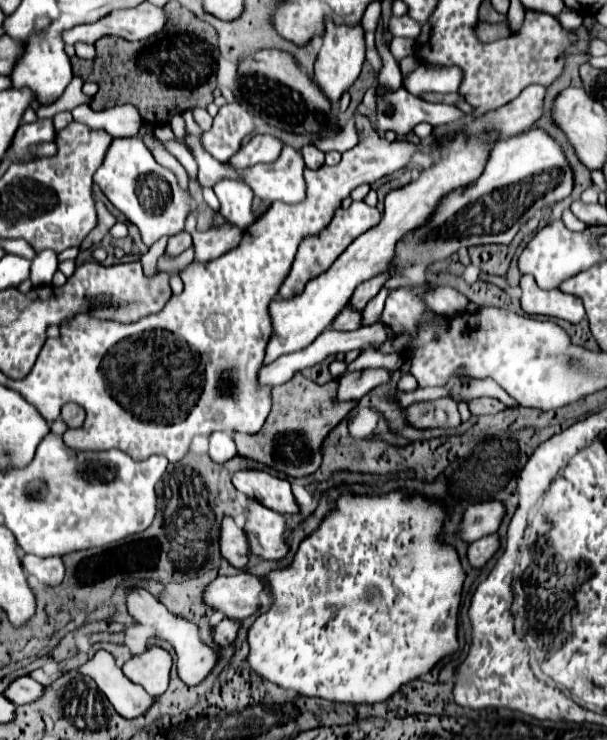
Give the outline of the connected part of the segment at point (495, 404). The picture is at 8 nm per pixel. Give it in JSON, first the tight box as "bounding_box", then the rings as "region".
{"bounding_box":[468,397,506,415],"region":[[[478,397],[478,399],[472,399],[472,401],[468,403],[468,407],[470,407],[470,413],[472,413],[472,415],[498,413],[498,411],[506,409],[504,403],[500,403],[498,399],[492,399],[492,397]]]}

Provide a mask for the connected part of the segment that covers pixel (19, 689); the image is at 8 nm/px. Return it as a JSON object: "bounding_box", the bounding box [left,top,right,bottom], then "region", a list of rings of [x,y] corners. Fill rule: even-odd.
{"bounding_box":[2,677,42,705],"region":[[[18,677],[4,689],[2,695],[8,701],[12,701],[14,705],[24,705],[24,703],[30,703],[42,695],[42,685],[32,681],[30,677]]]}

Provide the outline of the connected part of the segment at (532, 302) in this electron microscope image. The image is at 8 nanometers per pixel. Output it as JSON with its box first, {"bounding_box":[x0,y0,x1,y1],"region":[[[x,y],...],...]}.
{"bounding_box":[520,275,586,323],"region":[[[522,275],[520,289],[522,289],[520,307],[528,315],[546,315],[546,317],[564,319],[570,323],[580,323],[582,317],[586,315],[584,305],[578,297],[562,293],[560,289],[544,291],[536,285],[534,277],[530,275]]]}

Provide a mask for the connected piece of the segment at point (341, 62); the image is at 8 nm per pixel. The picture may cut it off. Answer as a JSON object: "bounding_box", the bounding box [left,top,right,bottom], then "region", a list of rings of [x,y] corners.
{"bounding_box":[314,21,364,105],"region":[[[328,21],[324,37],[322,37],[322,47],[314,63],[314,79],[332,105],[336,105],[342,93],[346,93],[348,87],[356,81],[362,65],[364,65],[364,29],[362,25],[346,27],[346,25],[334,25],[332,21]]]}

